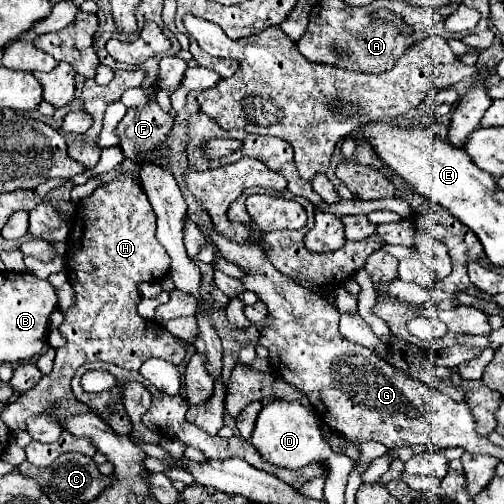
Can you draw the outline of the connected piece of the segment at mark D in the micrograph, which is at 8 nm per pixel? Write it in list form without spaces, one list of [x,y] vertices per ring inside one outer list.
[[[275,398],[261,408],[251,436],[251,444],[261,452],[265,460],[289,470],[303,468],[313,460],[325,462],[333,454],[331,446],[321,436],[319,418],[315,416],[315,412],[311,408],[305,408],[301,402],[287,402],[281,398]]]

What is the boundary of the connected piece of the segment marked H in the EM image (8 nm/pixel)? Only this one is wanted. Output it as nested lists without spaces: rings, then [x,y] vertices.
[[[119,176],[81,200],[77,204],[67,256],[67,274],[77,302],[65,312],[65,322],[59,326],[67,344],[57,348],[53,372],[43,376],[33,390],[19,394],[15,402],[5,406],[1,416],[7,426],[13,432],[25,430],[25,418],[43,412],[57,414],[63,418],[61,422],[75,414],[93,412],[87,404],[79,402],[71,390],[71,378],[85,362],[100,360],[125,370],[139,370],[147,358],[155,356],[181,364],[185,358],[185,342],[167,332],[157,320],[145,320],[137,313],[137,304],[141,300],[137,284],[159,282],[167,272],[169,256],[157,242],[155,212],[145,192],[131,176]]]

